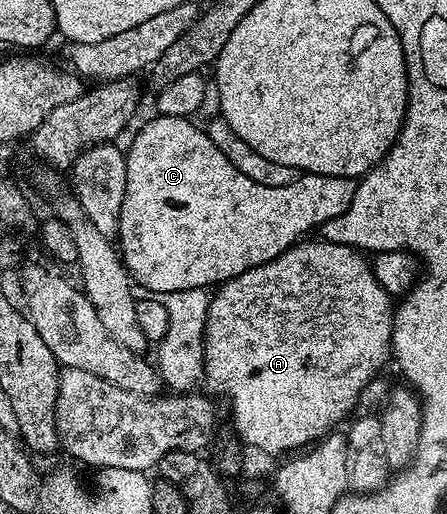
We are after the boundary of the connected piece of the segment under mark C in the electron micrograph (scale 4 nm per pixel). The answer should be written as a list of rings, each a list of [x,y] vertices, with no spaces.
[[[156,114],[155,119],[151,119],[135,135],[135,140],[131,143],[131,148],[126,148],[125,158],[127,161],[127,184],[125,185],[125,199],[121,205],[119,213],[119,234],[117,236],[117,250],[127,267],[127,274],[131,276],[136,284],[144,287],[144,292],[158,293],[160,296],[168,295],[174,291],[184,291],[185,289],[214,288],[220,283],[227,283],[233,277],[253,269],[257,265],[265,265],[269,261],[276,259],[281,253],[285,253],[294,247],[296,243],[304,238],[306,231],[322,228],[330,218],[339,218],[345,209],[349,209],[351,198],[355,192],[356,180],[345,177],[333,177],[332,175],[309,175],[300,174],[289,185],[257,185],[250,177],[245,177],[245,173],[237,173],[237,168],[229,162],[229,157],[209,141],[206,130],[199,127],[190,118],[169,117],[168,115]]]

